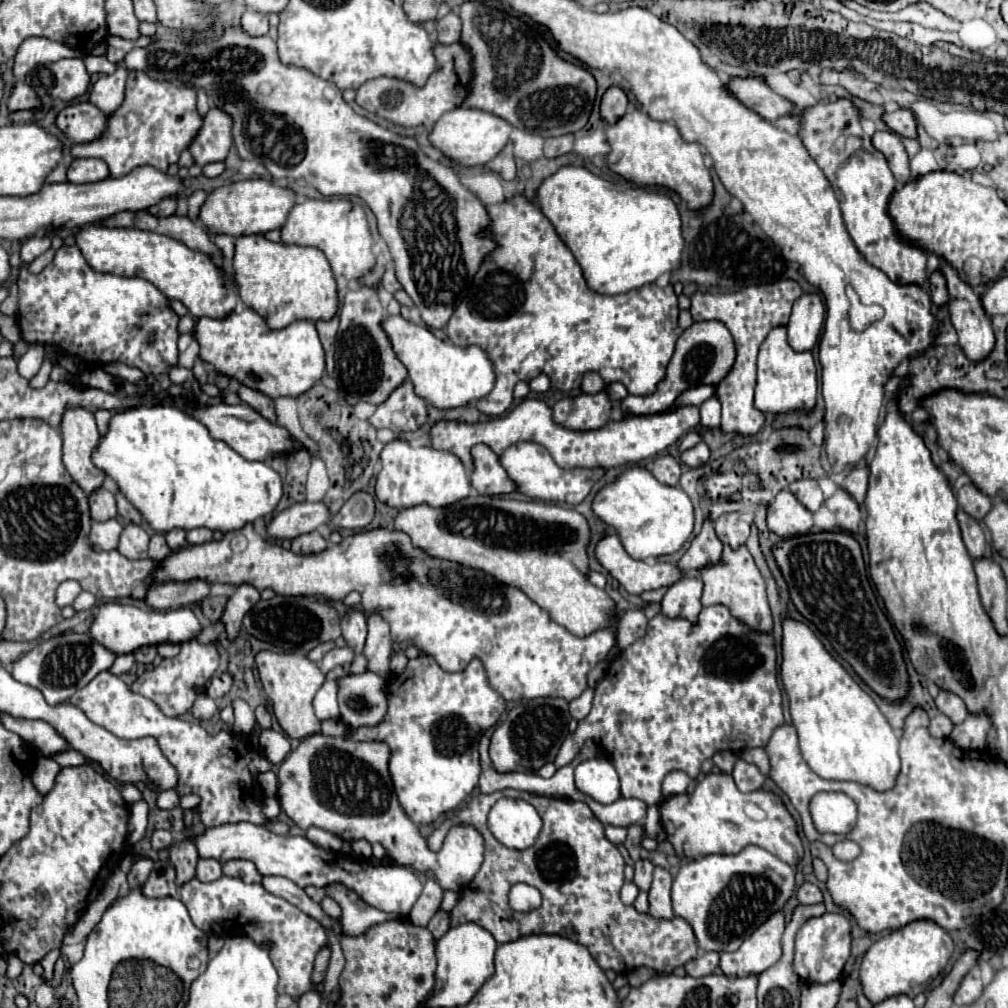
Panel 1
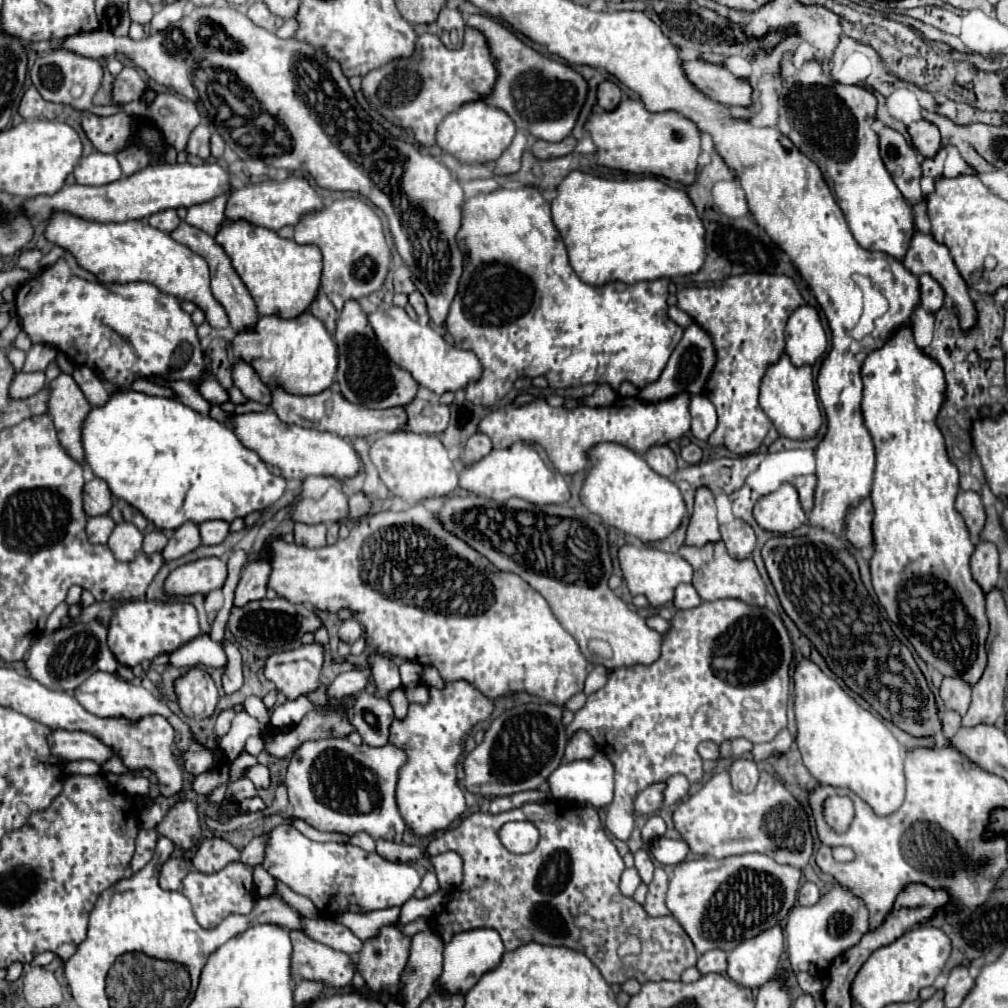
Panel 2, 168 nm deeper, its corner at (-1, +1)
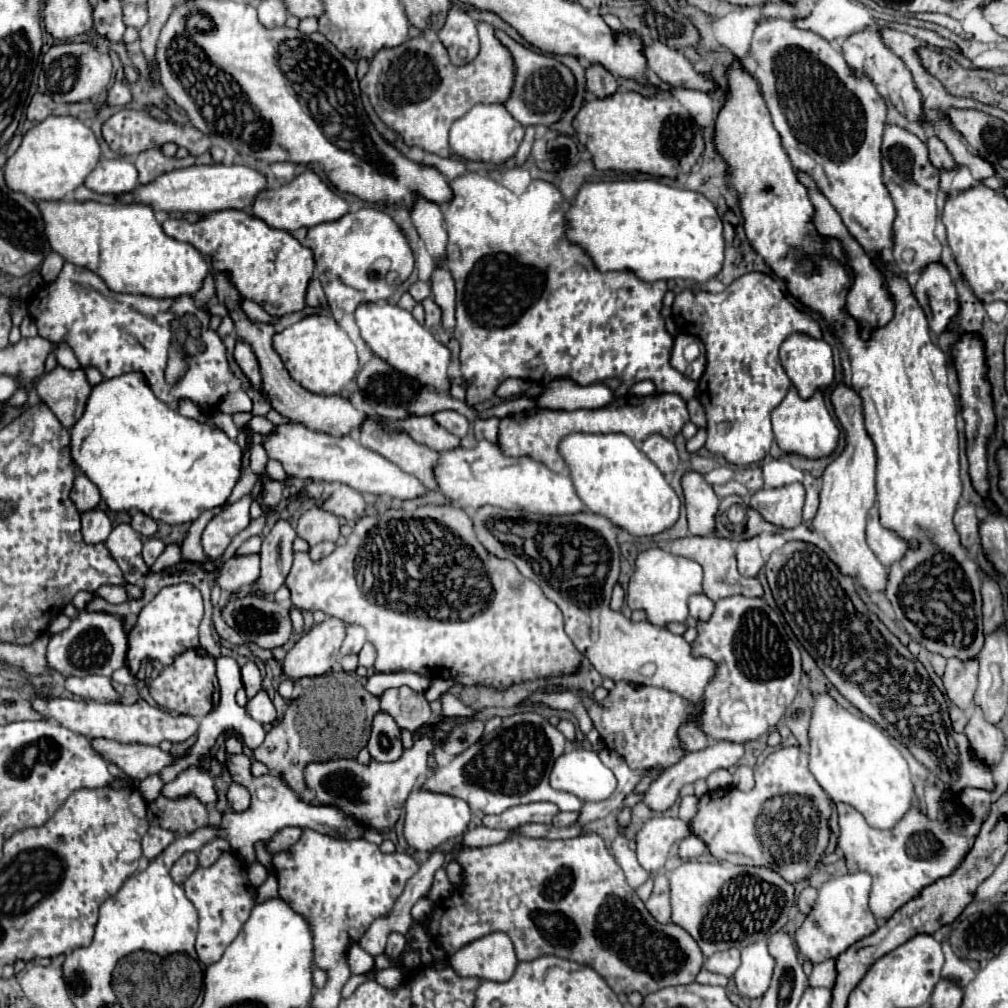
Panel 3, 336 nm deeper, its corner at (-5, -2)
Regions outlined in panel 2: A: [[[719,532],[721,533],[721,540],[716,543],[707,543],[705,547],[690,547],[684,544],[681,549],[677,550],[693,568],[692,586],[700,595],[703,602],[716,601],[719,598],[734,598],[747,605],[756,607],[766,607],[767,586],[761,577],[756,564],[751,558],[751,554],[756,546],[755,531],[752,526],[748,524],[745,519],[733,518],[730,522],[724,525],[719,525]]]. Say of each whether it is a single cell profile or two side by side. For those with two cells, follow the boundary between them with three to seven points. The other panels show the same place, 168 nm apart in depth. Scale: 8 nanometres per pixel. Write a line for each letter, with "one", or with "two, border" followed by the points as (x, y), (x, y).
A: two, border (721, 539), (731, 556), (750, 558)

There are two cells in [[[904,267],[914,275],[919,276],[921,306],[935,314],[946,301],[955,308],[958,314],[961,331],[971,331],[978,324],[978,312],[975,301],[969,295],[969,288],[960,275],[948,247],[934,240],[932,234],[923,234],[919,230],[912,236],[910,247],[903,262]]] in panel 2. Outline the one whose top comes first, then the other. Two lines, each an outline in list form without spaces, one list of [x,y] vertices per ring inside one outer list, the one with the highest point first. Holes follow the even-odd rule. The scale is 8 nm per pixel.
[[[917,230],[914,236],[912,236],[903,265],[916,276],[928,273],[928,275],[932,275],[933,279],[936,279],[940,283],[946,301],[955,308],[956,314],[958,314],[961,331],[971,331],[978,324],[978,312],[976,312],[975,301],[972,301],[968,285],[964,282],[964,278],[960,275],[958,268],[956,268],[954,259],[952,259],[952,255],[950,255],[950,251],[946,245],[936,242],[932,234],[924,235]]]
[[[928,273],[919,276],[919,282],[921,306],[935,314],[946,302],[942,286]]]

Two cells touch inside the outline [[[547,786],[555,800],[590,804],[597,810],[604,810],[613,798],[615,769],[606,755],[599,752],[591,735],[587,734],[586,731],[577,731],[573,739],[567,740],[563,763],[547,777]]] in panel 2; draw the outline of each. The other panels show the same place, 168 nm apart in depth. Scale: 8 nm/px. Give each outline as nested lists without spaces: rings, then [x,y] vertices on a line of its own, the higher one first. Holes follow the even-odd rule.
[[[577,731],[573,739],[567,740],[563,762],[591,759],[596,752],[599,752],[599,749],[591,735],[586,731]]]
[[[596,752],[591,759],[561,763],[551,775],[547,777],[548,791],[555,800],[568,800],[576,804],[590,804],[597,810],[606,809],[612,801],[615,789],[615,769],[613,763],[603,755]]]

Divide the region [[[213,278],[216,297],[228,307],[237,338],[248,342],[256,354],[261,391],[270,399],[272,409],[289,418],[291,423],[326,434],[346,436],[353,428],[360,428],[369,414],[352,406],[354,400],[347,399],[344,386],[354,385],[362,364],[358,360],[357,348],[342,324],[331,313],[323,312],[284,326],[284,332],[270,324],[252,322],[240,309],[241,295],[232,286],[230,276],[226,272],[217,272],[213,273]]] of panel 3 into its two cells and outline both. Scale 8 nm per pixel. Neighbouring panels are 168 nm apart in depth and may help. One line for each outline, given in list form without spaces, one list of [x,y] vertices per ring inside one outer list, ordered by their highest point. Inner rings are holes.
[[[226,272],[213,273],[213,278],[215,278],[216,297],[221,304],[228,307],[229,315],[234,319],[237,338],[248,342],[256,354],[262,381],[261,391],[270,399],[272,409],[285,418],[289,418],[291,423],[304,425],[306,429],[326,434],[346,436],[350,434],[353,428],[360,428],[362,422],[369,416],[368,412],[364,413],[356,410],[352,406],[354,400],[347,399],[346,394],[330,396],[314,394],[292,380],[284,362],[274,350],[273,339],[278,332],[276,326],[252,322],[252,320],[246,318],[244,312],[240,309],[241,295],[232,286],[230,276]]]
[[[331,313],[308,315],[294,324],[284,326],[284,329],[284,332],[280,329],[274,335],[273,346],[292,380],[309,392],[326,396],[344,394],[346,384],[354,385],[362,365],[358,360],[357,348]]]

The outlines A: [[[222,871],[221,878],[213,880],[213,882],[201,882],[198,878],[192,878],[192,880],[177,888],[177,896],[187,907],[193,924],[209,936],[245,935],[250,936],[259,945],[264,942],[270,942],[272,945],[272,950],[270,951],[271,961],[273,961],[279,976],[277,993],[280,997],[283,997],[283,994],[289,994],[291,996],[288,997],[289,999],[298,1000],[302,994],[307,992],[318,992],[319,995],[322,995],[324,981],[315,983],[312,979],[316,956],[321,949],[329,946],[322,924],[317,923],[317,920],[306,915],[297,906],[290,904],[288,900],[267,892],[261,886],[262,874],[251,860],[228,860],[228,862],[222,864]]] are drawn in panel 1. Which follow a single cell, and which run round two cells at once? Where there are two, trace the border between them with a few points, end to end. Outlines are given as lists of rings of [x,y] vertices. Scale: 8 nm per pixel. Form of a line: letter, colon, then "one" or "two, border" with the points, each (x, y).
A: two, border (223, 875), (240, 877), (246, 883), (260, 883)

